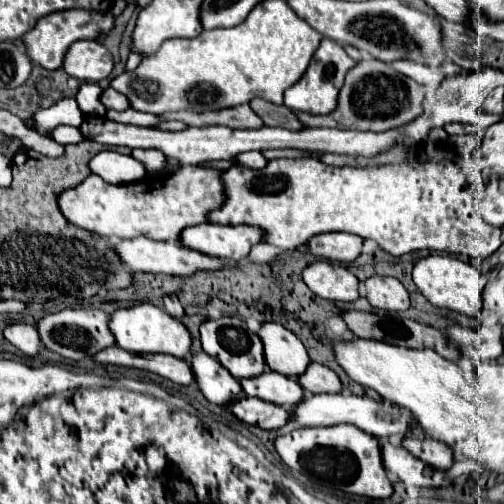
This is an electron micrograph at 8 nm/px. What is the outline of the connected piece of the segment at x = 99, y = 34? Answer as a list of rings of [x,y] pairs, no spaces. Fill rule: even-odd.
[[[62,10],[62,12],[48,14],[48,16],[40,18],[38,24],[34,26],[34,30],[30,30],[24,36],[24,44],[26,44],[26,52],[28,52],[32,62],[36,62],[48,70],[56,70],[62,66],[64,54],[68,52],[68,46],[72,46],[72,42],[76,42],[76,40],[100,40],[100,38],[108,36],[112,28],[114,28],[114,14],[112,12]]]

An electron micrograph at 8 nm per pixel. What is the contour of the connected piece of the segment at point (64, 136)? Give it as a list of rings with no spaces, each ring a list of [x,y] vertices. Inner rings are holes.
[[[58,126],[58,128],[52,132],[52,138],[54,138],[56,142],[60,142],[62,146],[66,146],[66,144],[76,144],[76,142],[86,140],[86,138],[80,134],[80,128],[74,128],[74,126]]]

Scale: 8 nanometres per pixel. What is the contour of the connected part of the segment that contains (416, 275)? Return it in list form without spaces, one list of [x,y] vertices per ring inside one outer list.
[[[432,254],[416,262],[412,270],[412,280],[434,306],[464,312],[468,316],[478,316],[482,310],[482,292],[486,288],[486,278],[468,262],[446,254]]]

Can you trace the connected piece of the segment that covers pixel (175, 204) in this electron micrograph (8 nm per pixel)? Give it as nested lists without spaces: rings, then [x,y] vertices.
[[[184,166],[158,180],[118,186],[90,174],[84,182],[80,182],[80,186],[64,190],[58,198],[58,206],[68,222],[102,238],[146,236],[152,240],[174,242],[186,226],[206,222],[206,214],[224,202],[224,188],[220,184],[220,170],[204,170],[200,166]]]

